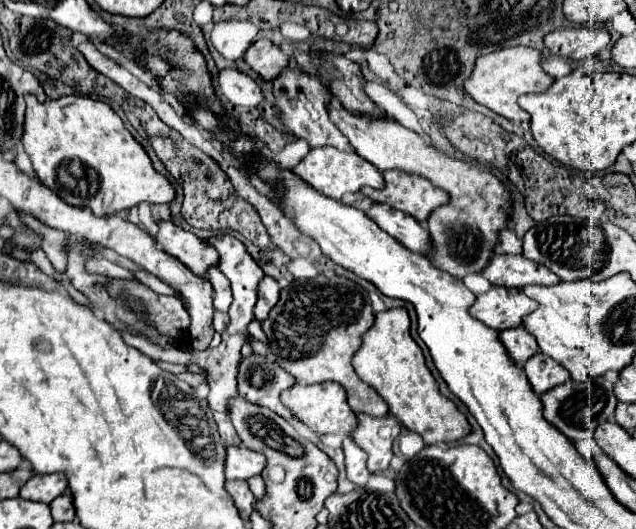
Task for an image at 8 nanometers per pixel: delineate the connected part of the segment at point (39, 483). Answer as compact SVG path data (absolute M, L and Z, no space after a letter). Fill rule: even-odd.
M36 474L32 476L20 490L20 496L36 502L52 502L56 496L64 494L68 488L68 480L64 474Z

